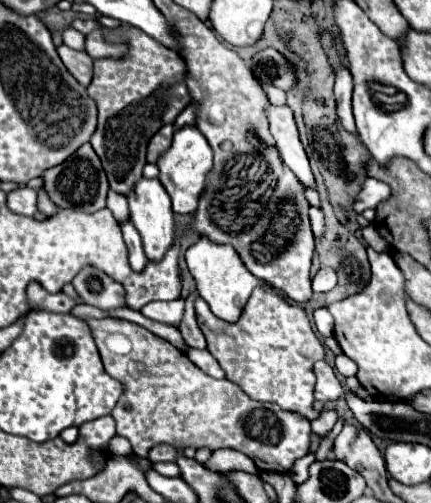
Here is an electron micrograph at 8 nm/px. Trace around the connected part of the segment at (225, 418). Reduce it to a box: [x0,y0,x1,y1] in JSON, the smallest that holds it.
[87,319,311,473]

